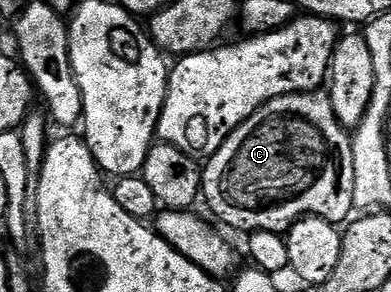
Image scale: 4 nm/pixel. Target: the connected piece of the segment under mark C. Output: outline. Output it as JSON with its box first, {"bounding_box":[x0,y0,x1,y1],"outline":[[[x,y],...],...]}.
{"bounding_box":[203,92,355,235],"outline":[[[328,92],[276,97],[229,134],[223,147],[204,162],[203,201],[223,224],[245,229],[246,234],[271,231],[285,235],[302,217],[348,222],[355,195],[352,146],[350,130],[337,121]]]}

